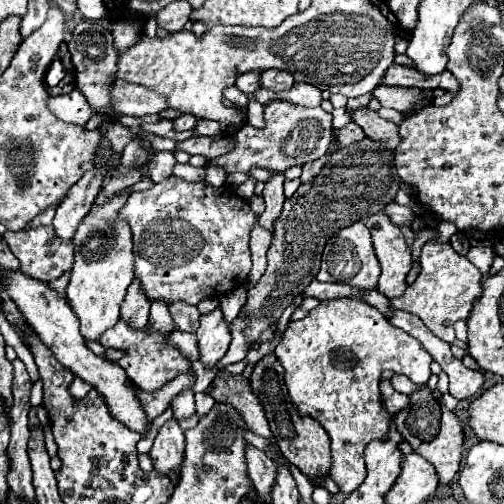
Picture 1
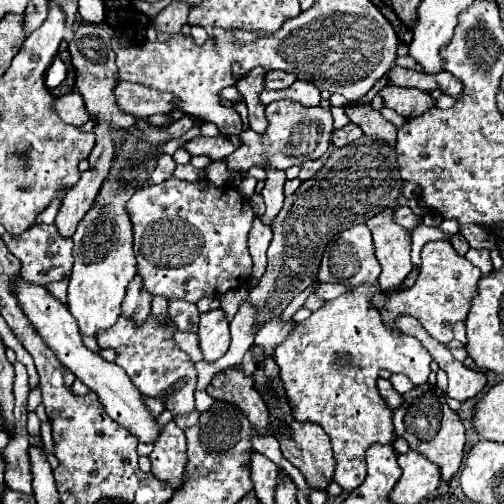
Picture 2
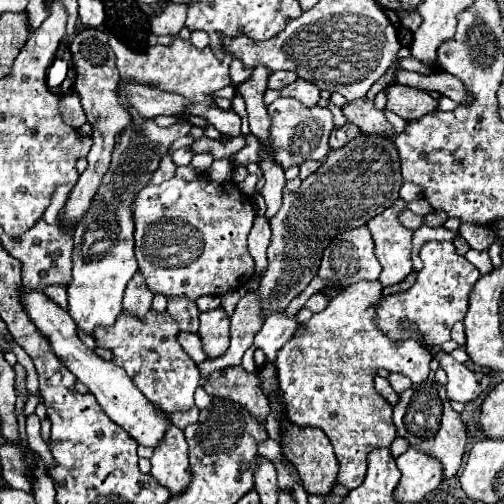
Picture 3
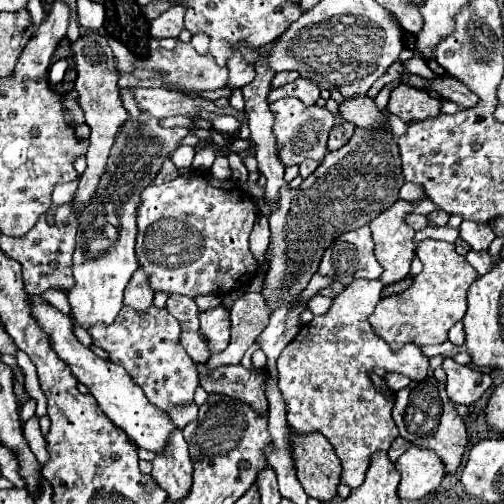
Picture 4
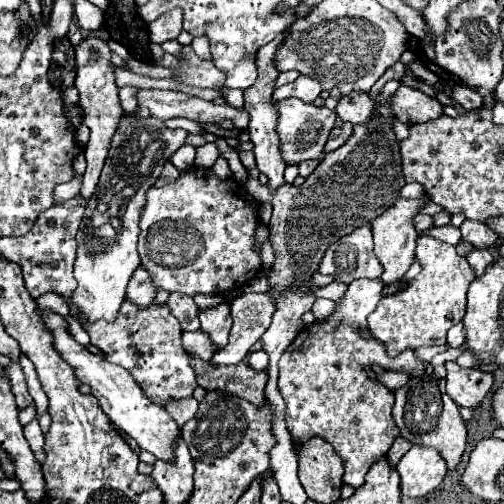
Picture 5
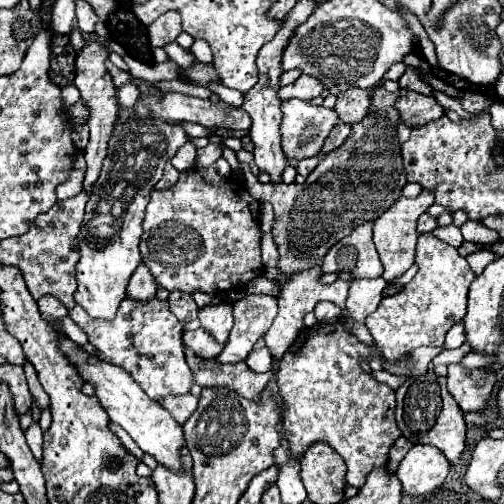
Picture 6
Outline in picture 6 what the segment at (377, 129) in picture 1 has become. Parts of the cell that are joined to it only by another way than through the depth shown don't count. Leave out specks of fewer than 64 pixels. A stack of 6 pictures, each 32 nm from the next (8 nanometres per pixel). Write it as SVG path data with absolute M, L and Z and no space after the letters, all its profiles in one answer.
M348 90L348 92L342 92L336 100L336 106L334 110L338 112L338 118L342 122L348 122L348 124L356 124L356 122L362 122L362 118L368 116L368 110L370 110L370 104L372 104L372 98L368 92L360 92L360 90Z

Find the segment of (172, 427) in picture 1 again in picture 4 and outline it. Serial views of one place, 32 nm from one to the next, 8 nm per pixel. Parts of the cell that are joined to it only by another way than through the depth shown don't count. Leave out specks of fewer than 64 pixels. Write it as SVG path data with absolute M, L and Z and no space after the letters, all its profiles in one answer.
M174 428L162 452L152 460L152 478L168 492L168 500L180 500L192 486L192 464L188 444L180 428Z

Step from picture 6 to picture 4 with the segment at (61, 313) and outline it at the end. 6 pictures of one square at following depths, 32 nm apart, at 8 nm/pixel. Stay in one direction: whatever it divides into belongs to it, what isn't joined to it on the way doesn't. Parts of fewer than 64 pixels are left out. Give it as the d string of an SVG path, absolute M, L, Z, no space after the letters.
M46 290L46 292L42 294L42 298L44 298L46 302L50 302L50 304L54 304L54 306L60 306L62 312L68 314L68 300L66 300L64 290Z

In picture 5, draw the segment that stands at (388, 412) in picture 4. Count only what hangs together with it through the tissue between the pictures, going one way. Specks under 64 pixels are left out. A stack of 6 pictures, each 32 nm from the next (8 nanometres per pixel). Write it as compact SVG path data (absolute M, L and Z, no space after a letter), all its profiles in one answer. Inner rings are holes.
M380 278L354 280L336 302L334 312L304 328L278 362L278 388L286 402L286 426L292 440L308 440L312 436L328 440L344 462L344 484L352 488L364 484L372 462L384 456L400 434L392 420L394 394L372 380L368 368L378 364L416 378L424 376L428 366L418 358L414 348L406 348L398 356L388 356L386 346L370 334L366 318L380 302L382 288L384 282ZM362 332L368 332L368 336L362 336Z

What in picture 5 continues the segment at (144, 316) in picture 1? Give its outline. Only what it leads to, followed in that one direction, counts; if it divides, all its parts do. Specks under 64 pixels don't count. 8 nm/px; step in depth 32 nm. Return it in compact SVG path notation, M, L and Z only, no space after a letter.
M138 266L128 282L126 300L138 308L148 308L154 296L156 296L156 288L152 288L152 280L148 280L148 272L144 272L144 268Z

